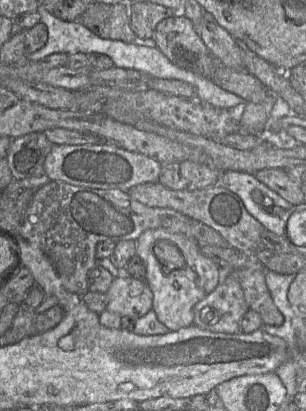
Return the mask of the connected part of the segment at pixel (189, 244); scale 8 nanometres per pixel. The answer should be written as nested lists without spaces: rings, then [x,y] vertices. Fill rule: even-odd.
[[[163,228],[148,229],[136,239],[136,255],[146,266],[145,282],[153,293],[152,310],[158,320],[169,331],[177,331],[193,324],[193,308],[208,293],[221,283],[220,266],[204,256],[195,238],[180,233],[173,233]],[[169,241],[176,245],[184,257],[184,266],[180,269],[165,271],[154,255],[157,242]]]

